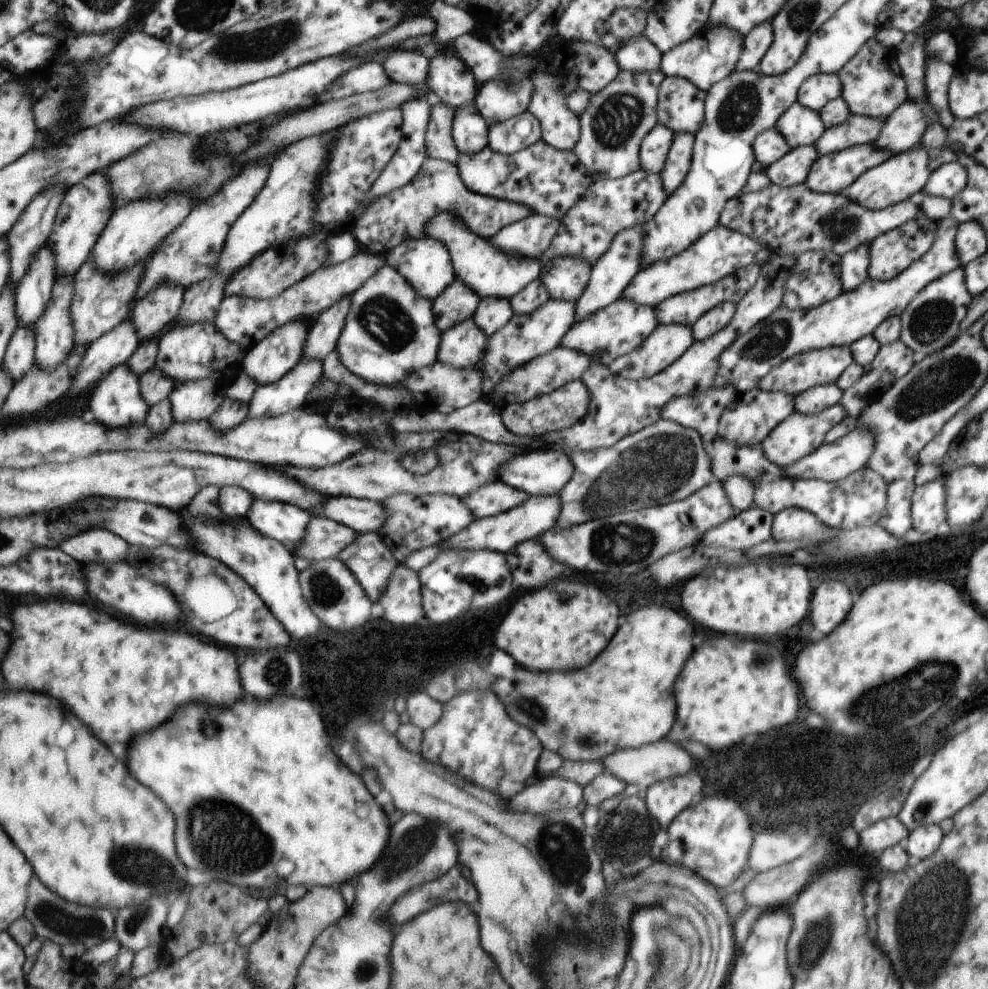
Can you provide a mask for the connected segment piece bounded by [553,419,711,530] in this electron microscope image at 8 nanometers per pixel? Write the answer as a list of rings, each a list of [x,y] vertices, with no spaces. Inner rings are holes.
[[[657,419],[613,446],[591,452],[567,452],[574,465],[574,474],[558,491],[562,511],[553,527],[565,530],[599,516],[686,499],[689,492],[705,487],[711,478],[701,439],[695,429],[685,428],[675,421]]]

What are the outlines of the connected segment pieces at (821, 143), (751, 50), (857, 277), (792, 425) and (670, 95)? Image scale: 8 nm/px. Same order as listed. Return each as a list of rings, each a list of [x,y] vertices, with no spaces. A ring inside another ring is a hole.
[[[849,115],[841,124],[826,128],[815,142],[819,154],[833,154],[855,145],[875,142],[883,130],[884,118]]]
[[[765,21],[754,26],[743,37],[744,47],[742,56],[738,60],[737,71],[753,70],[763,54],[767,52],[767,48],[773,42],[773,32],[771,32],[771,22]]]
[[[862,244],[841,257],[842,292],[851,292],[859,288],[869,278],[869,254],[868,244]]]
[[[839,403],[834,404],[833,407],[826,408],[825,411],[812,415],[804,415],[794,410],[759,445],[762,451],[766,453],[767,460],[774,462],[779,467],[785,468],[789,464],[793,464],[795,460],[810,455],[811,452],[825,444],[827,431],[830,431],[836,424],[841,423],[845,416],[846,412]]]
[[[669,76],[658,88],[658,123],[675,132],[695,134],[705,118],[706,91],[681,76]]]

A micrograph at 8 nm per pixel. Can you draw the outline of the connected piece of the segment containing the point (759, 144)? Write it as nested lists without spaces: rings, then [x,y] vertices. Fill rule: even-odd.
[[[775,127],[765,129],[753,144],[755,161],[763,166],[777,163],[790,151],[790,144]]]

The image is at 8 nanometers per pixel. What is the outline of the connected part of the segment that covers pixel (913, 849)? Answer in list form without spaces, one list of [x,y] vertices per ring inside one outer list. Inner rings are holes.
[[[929,824],[908,831],[903,847],[910,861],[918,861],[931,856],[939,848],[943,835],[939,825]]]

